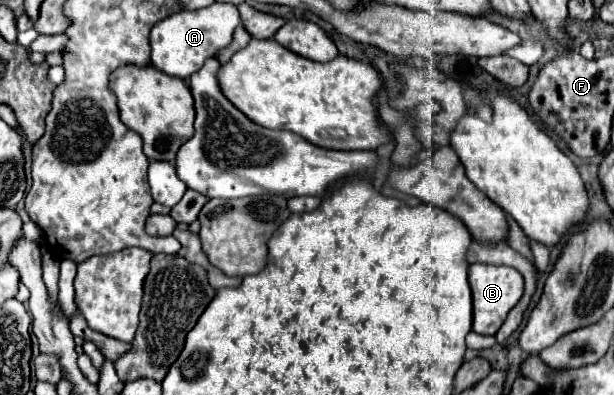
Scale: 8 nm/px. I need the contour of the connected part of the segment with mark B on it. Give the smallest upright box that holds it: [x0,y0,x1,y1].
[468,265,524,335]

